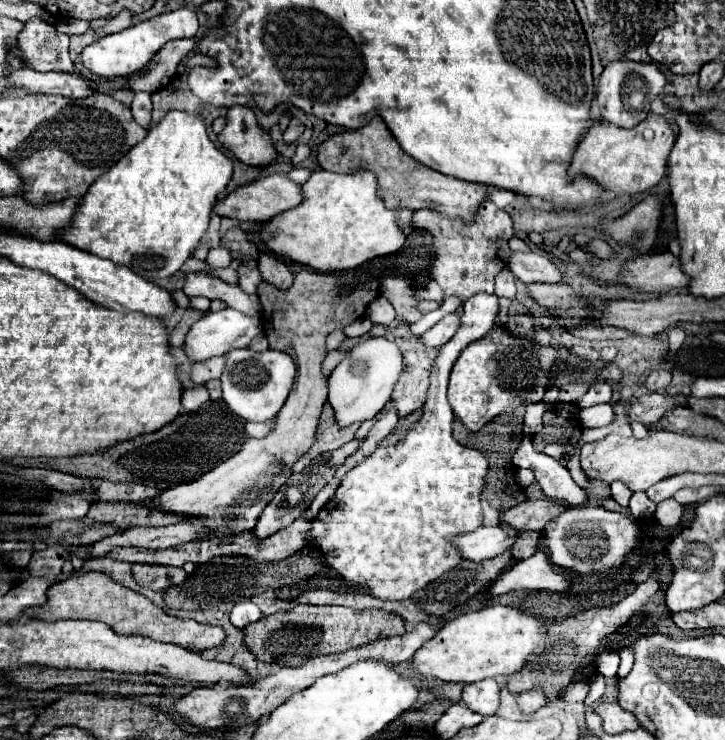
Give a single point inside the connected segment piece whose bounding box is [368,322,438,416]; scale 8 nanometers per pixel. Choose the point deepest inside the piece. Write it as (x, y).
(409, 394)

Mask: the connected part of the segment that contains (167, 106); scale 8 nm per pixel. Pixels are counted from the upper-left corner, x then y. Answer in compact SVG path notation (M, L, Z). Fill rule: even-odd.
M178 74L174 78L176 86L170 86L170 90L160 90L152 94L152 104L154 104L154 112L152 112L152 126L158 124L166 112L170 110L182 110L182 112L192 112L198 114L200 110L200 102L198 96L194 96L190 92L190 88L186 86L186 74ZM158 110L162 114L158 114Z

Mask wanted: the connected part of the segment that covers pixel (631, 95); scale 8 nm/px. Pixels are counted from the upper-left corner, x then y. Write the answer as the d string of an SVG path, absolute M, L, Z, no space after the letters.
M612 62L610 66L604 68L600 76L596 102L606 122L616 124L620 128L634 128L634 124L640 124L642 120L646 120L652 100L662 94L664 86L666 86L666 78L654 64Z

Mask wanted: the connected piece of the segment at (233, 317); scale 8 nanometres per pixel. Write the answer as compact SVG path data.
M226 308L220 312L208 312L204 318L200 318L184 340L184 352L192 362L210 360L214 356L224 356L232 348L246 348L254 336L262 332L262 320L258 316L246 316L234 308Z

